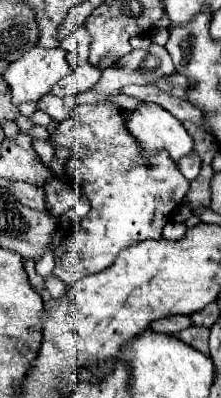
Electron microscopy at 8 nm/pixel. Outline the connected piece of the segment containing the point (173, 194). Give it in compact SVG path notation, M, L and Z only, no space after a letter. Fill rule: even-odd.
M94 103L94 105L78 105L76 113L62 121L58 129L50 135L50 143L54 147L70 147L72 157L80 161L78 167L78 177L82 183L82 193L86 195L90 203L90 213L80 221L74 233L68 235L68 251L62 259L56 259L56 265L52 273L62 279L68 287L80 281L86 275L98 273L106 267L112 265L116 255L132 247L134 243L140 243L144 239L160 239L162 237L162 227L170 221L174 209L178 209L184 201L184 195L190 187L190 181L178 171L176 163L168 157L166 151L158 151L144 159L140 155L138 141L132 137L128 131L122 111L110 103Z

